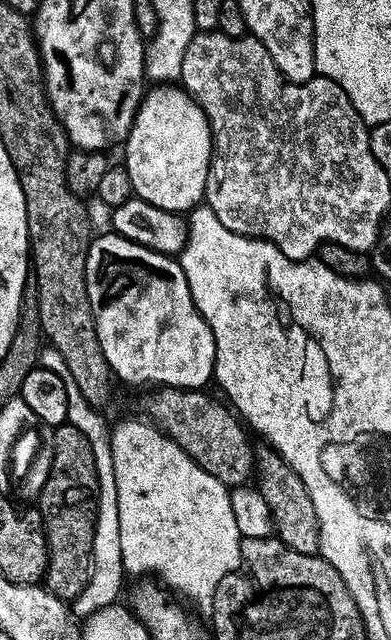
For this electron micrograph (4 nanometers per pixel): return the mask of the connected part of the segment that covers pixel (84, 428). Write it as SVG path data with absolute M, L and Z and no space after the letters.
M73 400L69 405L68 423L78 428L86 436L94 452L95 467L98 468L99 488L97 490L96 528L94 552L92 553L92 574L90 584L84 588L82 596L71 603L70 610L75 619L87 620L106 608L117 605L124 588L126 571L122 556L122 534L119 523L118 482L114 467L111 429L107 427L100 412L89 402Z

